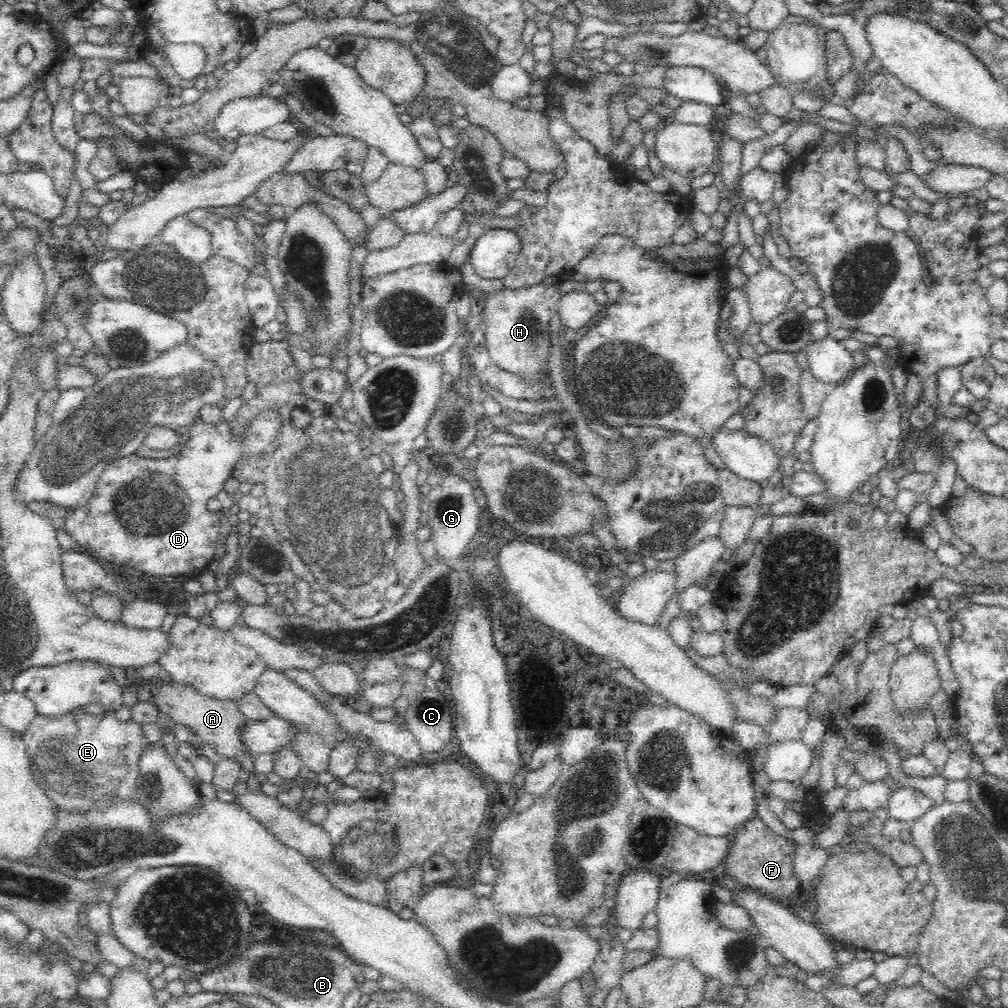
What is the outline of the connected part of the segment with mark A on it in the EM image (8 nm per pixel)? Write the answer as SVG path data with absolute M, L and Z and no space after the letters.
M134 670L129 671L128 677L140 689L150 688L152 690L151 703L160 714L164 714L175 724L188 727L201 738L202 742L208 742L221 757L234 759L238 762L242 756L249 756L250 760L253 760L251 754L243 750L239 741L239 730L243 725L244 718L241 716L235 701L204 695L204 693L196 691L192 685L180 683L180 681L170 680L170 682L166 682L162 678L144 678L144 676L138 678Z

